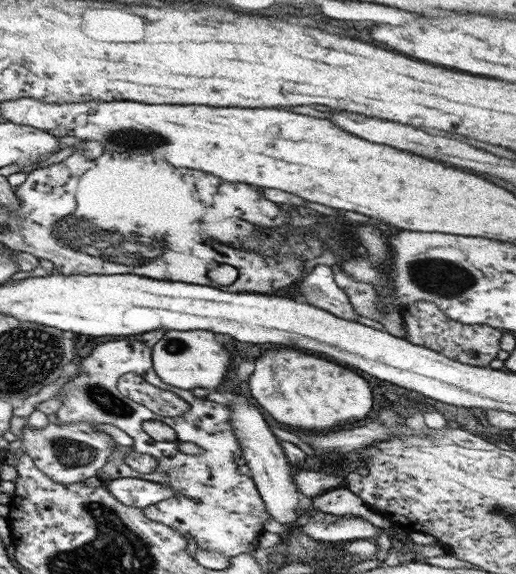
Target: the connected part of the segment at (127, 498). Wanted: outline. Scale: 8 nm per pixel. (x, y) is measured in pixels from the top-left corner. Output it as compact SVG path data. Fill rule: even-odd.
M113 477L104 485L119 503L139 509L149 507L149 505L170 498L174 494L170 487L147 481L145 478Z

